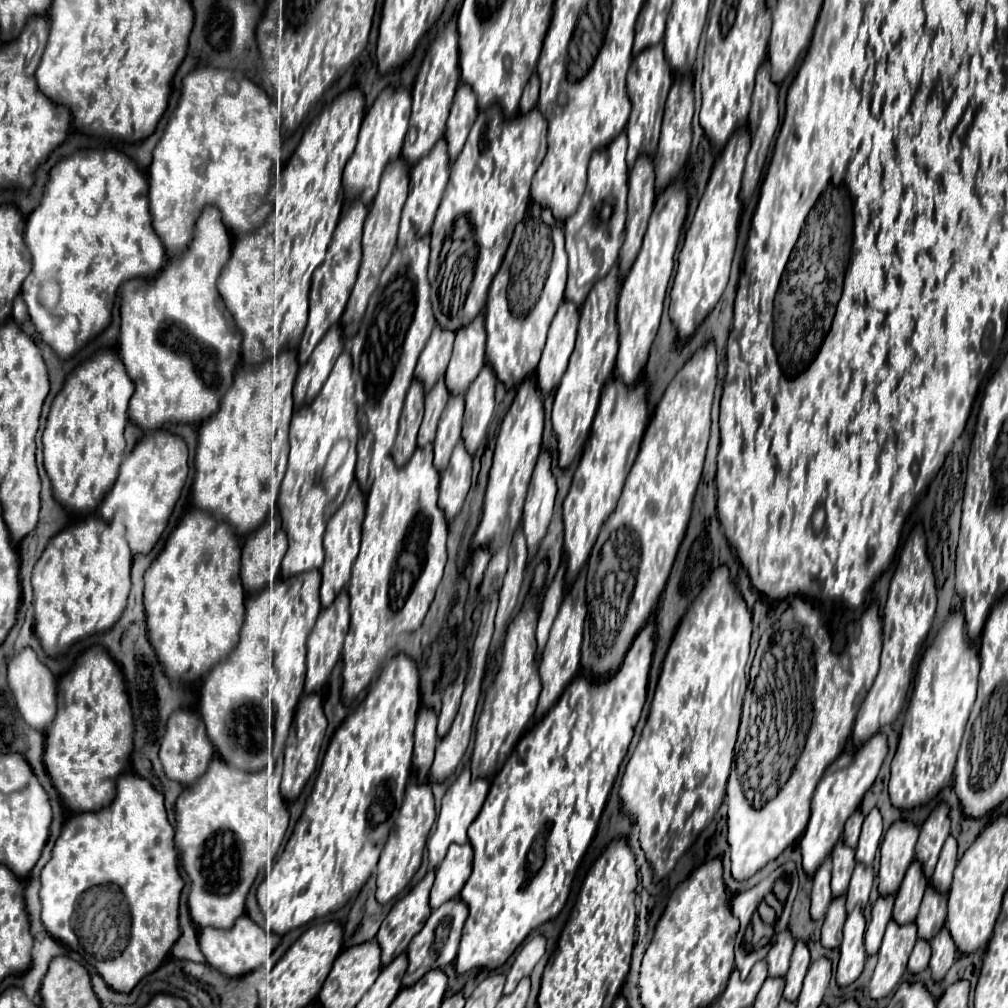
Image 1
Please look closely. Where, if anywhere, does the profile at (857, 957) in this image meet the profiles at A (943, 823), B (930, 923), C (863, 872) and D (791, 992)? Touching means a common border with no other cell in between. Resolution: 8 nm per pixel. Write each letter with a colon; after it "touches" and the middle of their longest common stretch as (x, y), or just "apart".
A: apart
B: apart
C: touches (855, 907)
D: apart

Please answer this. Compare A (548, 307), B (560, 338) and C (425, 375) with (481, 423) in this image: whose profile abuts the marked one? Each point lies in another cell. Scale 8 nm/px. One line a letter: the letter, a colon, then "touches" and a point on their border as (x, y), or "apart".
A: touches (493, 370)
B: apart
C: apart

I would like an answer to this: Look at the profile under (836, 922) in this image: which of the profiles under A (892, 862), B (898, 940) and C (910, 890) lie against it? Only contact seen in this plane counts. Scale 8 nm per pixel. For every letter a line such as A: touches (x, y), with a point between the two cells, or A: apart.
A: apart
B: apart
C: apart

